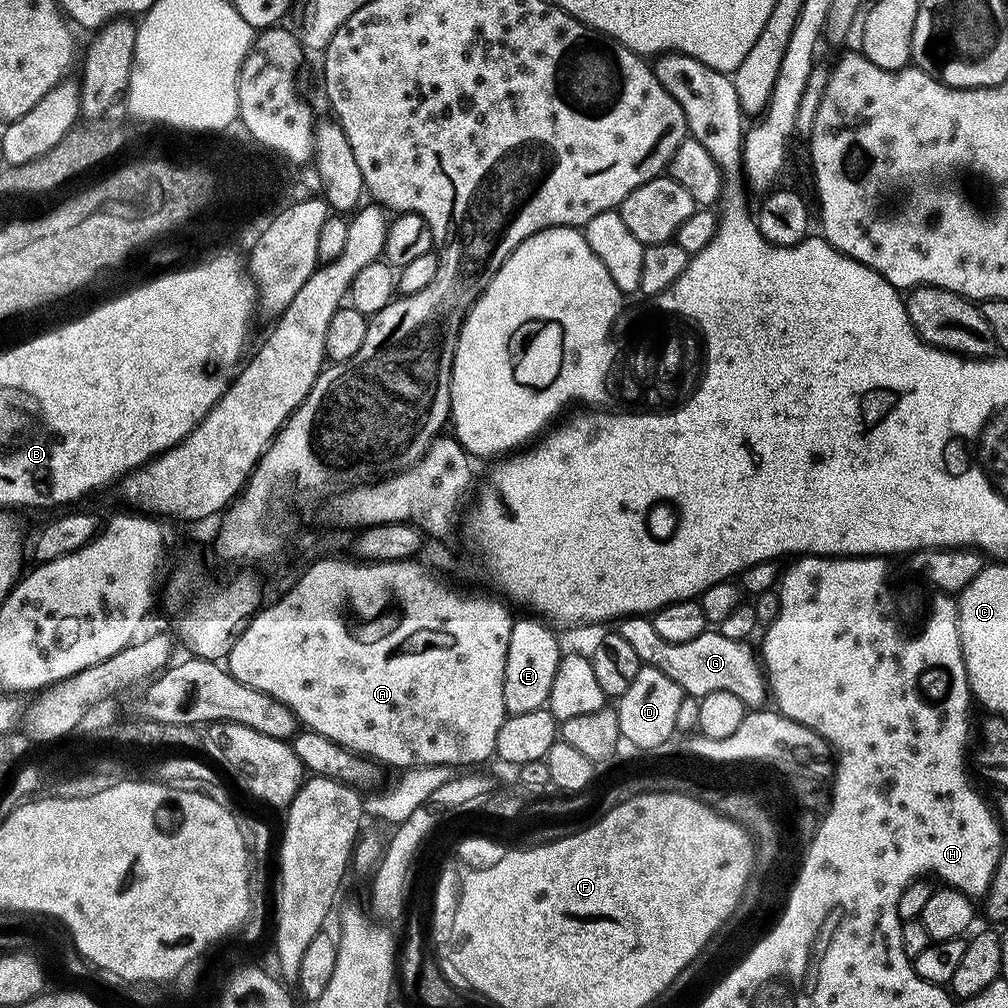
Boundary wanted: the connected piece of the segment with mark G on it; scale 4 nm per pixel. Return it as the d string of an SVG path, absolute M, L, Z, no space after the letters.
M629 616L619 621L618 635L626 638L630 646L634 646L641 665L662 670L666 678L671 678L673 682L678 682L678 686L682 686L685 696L703 698L725 692L734 694L734 698L742 698L749 710L756 710L764 703L769 703L768 681L757 653L756 656L752 653L751 643L734 642L719 630L706 631L702 638L694 638L694 642L666 642L666 638L662 638L658 630L654 630L651 619L642 616Z

